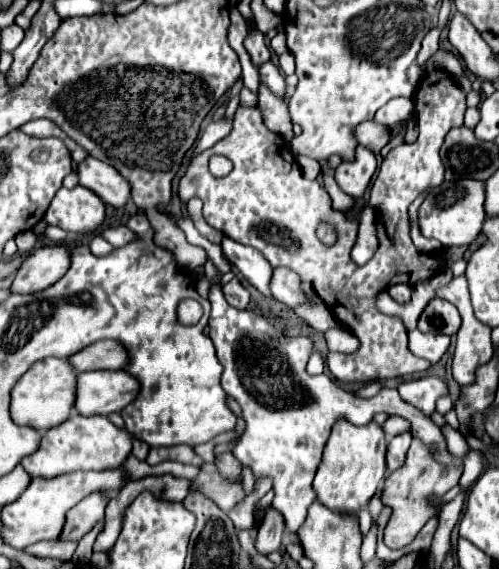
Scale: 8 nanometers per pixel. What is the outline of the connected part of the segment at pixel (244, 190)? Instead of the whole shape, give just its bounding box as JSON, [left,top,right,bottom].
[179,67,467,383]

